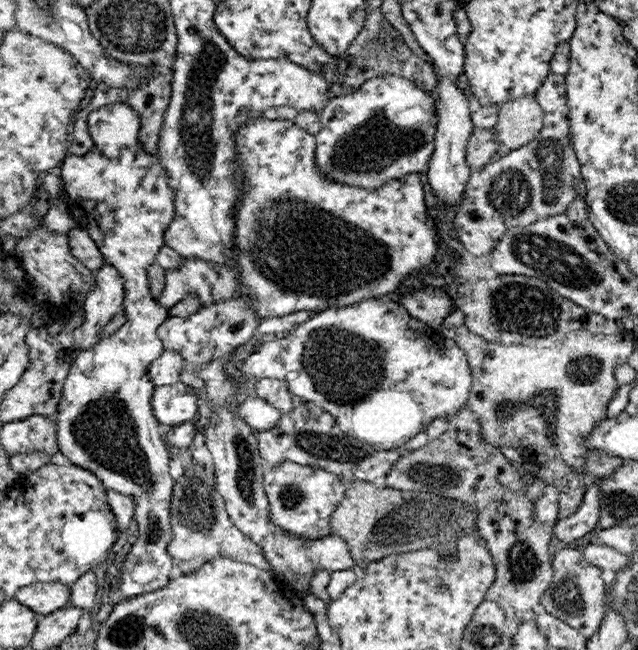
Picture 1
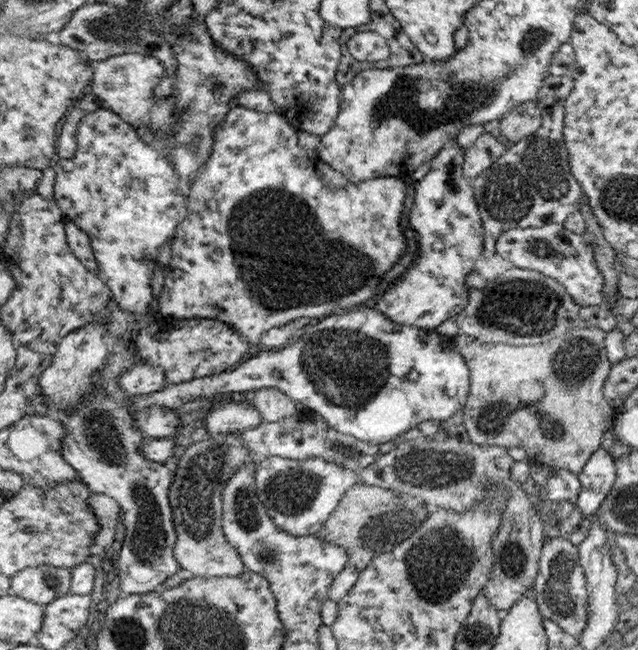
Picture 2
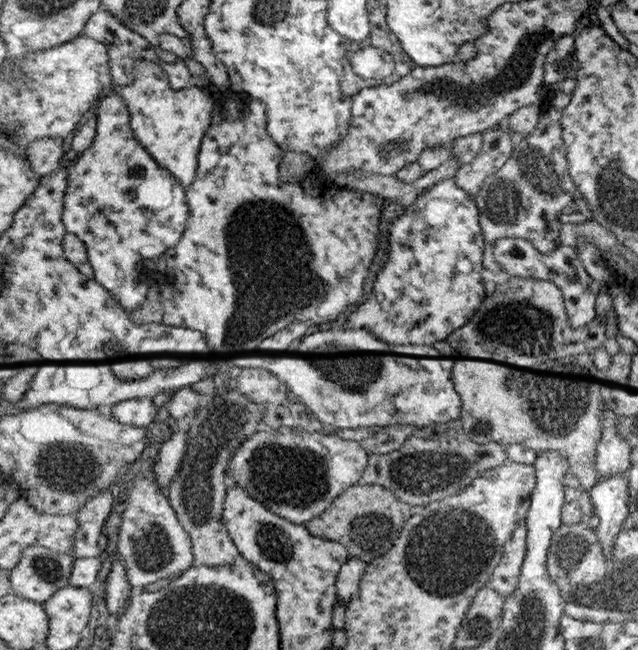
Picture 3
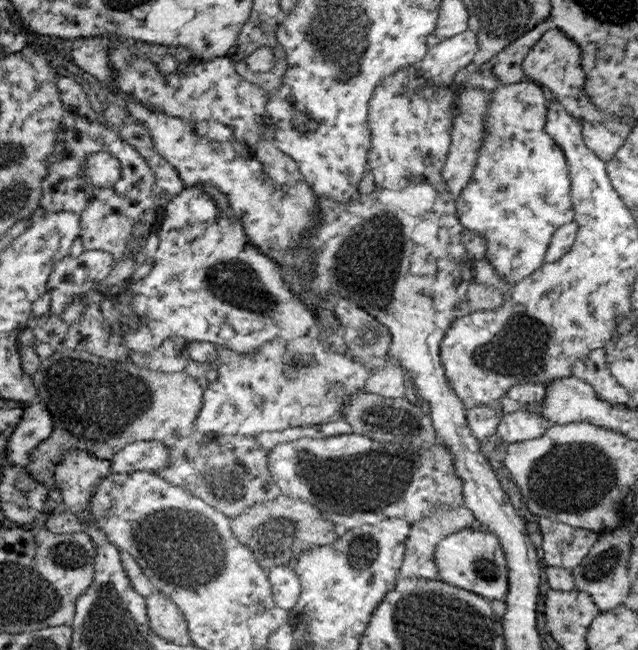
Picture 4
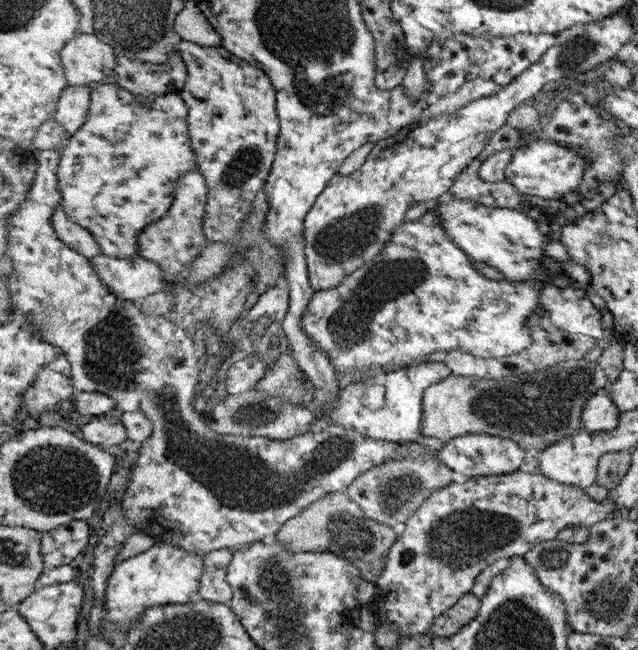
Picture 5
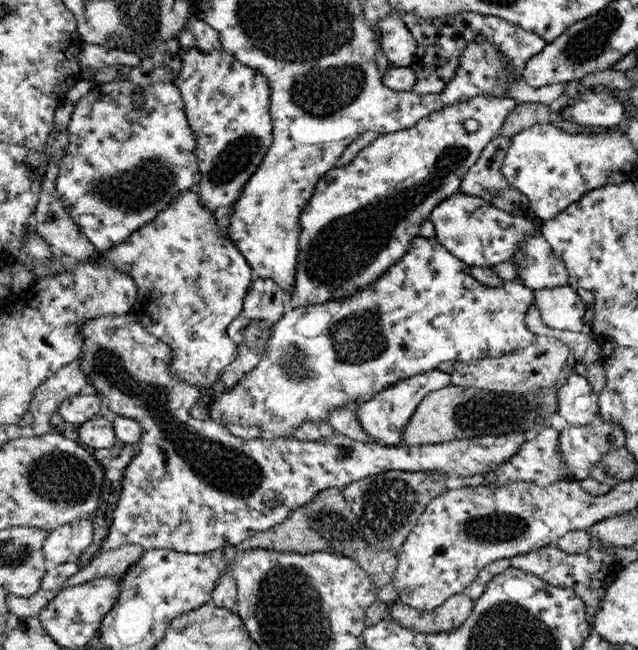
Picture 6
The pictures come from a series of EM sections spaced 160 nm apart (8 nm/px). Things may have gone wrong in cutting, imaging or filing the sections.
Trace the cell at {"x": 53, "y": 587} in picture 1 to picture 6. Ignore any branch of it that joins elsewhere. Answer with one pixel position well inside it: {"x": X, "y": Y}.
{"x": 16, "y": 557}

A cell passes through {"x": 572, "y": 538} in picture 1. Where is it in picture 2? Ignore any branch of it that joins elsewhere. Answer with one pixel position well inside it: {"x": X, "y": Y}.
{"x": 598, "y": 479}

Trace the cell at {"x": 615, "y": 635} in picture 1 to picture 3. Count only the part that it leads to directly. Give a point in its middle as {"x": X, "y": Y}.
{"x": 611, "y": 497}

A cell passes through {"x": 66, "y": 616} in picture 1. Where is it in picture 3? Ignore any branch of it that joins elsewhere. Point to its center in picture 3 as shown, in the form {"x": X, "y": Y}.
{"x": 72, "y": 610}

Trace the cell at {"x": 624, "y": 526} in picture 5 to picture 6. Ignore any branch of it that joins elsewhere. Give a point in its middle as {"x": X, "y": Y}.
{"x": 590, "y": 574}

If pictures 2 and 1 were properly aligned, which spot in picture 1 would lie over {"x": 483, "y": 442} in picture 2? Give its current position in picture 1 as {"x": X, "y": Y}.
{"x": 487, "y": 451}

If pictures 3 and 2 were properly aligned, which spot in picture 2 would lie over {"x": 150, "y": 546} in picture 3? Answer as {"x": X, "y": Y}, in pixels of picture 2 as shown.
{"x": 146, "y": 555}

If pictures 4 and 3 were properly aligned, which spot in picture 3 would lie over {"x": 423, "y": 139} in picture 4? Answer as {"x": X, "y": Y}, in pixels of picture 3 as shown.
{"x": 214, "y": 145}

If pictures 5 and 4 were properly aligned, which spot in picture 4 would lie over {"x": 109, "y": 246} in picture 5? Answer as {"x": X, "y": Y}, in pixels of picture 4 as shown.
{"x": 532, "y": 249}

